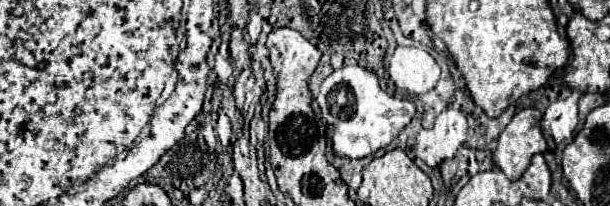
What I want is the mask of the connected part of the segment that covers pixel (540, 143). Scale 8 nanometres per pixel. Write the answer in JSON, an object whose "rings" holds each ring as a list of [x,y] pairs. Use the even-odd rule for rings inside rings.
{"rings":[[[525,108],[513,116],[497,138],[493,162],[509,180],[519,180],[529,168],[533,154],[547,150],[547,142],[541,132],[541,116],[543,114],[537,108]]]}

